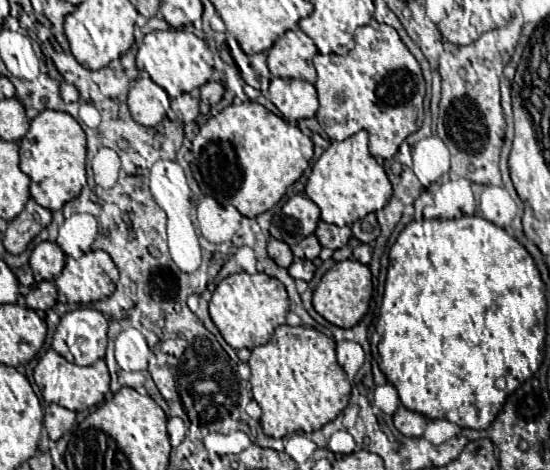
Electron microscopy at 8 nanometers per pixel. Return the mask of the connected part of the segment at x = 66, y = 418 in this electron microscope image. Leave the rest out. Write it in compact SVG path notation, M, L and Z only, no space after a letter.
M47 405L45 407L45 429L53 441L57 441L63 433L71 430L76 424L76 413L61 407L61 405Z

